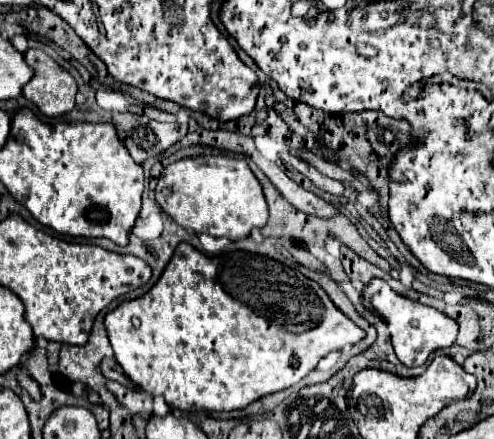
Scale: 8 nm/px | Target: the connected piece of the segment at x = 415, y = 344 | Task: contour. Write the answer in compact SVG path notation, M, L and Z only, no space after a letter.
M374 278L366 286L362 300L368 308L374 308L388 322L394 352L404 366L422 366L434 350L454 346L454 342L456 342L458 324L452 318L448 318L446 314L442 314L430 306L424 306L420 302L414 302L410 298L396 294L384 280Z

